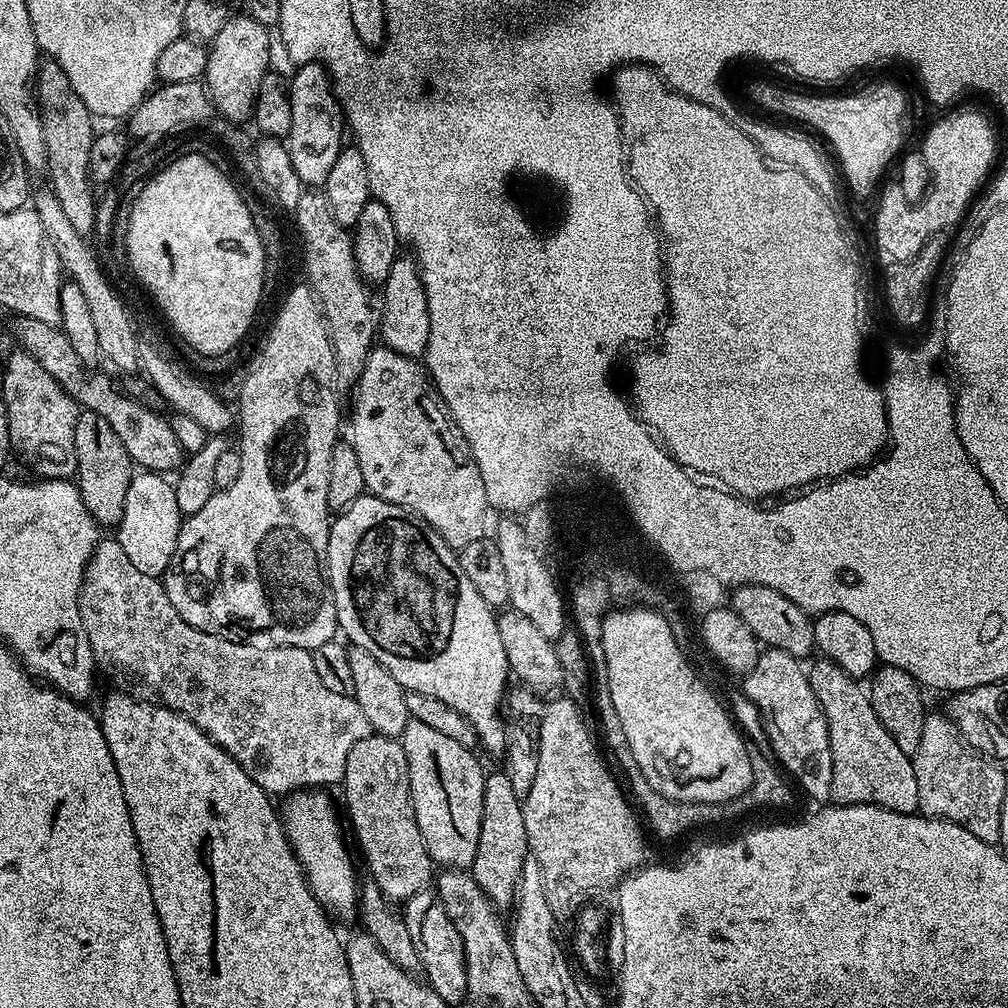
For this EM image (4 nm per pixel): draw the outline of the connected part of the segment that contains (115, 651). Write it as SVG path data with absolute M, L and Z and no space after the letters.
M116 538L101 539L92 551L92 557L84 566L84 581L80 587L80 613L82 614L82 626L86 630L86 638L90 642L90 650L94 654L97 665L103 671L105 668L106 671L113 672L116 676L133 676L134 679L141 680L153 692L151 695L159 703L190 718L190 722L194 722L194 726L198 726L198 730L202 730L214 743L222 746L222 750L226 754L230 754L230 758L234 758L234 762L238 762L238 766L242 766L242 770L246 770L246 774L250 774L250 778L254 778L254 782L258 782L258 786L262 786L264 792L291 794L297 790L311 789L313 786L339 785L344 778L346 760L350 750L362 739L373 735L370 722L366 722L366 714L362 714L362 706L358 706L358 702L350 696L334 694L319 680L314 667L314 658L309 649L278 643L273 643L272 648L259 648L256 644L239 644L236 640L227 640L227 635L203 632L190 626L190 622L186 622L182 618L182 614L178 614L178 610L174 610L170 598L166 598L163 583L157 578L142 574L127 558Z

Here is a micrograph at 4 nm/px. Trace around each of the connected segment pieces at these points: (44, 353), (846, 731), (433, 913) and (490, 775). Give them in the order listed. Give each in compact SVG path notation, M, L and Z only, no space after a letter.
M16 316L13 321L12 332L20 343L17 345L38 358L40 365L63 386L66 394L70 394L83 411L102 414L102 418L110 422L114 434L118 434L122 446L126 446L126 454L130 454L133 465L161 474L175 473L181 467L186 453L164 416L162 418L154 409L131 400L106 373L85 367L60 326L38 322L29 316Z
M817 659L807 673L828 727L832 755L831 799L837 805L877 804L891 812L915 813L918 781L914 778L912 758L902 754L894 738L890 738L890 730L886 730L878 714L874 714L872 697L865 685L832 660Z
M435 891L419 892L402 904L402 915L406 930L414 941L414 950L418 950L423 979L429 988L438 994L449 1006L463 1005L466 994L466 954L462 946L462 934L454 926L446 906Z
M489 771L484 777L482 790L482 830L478 834L478 850L474 854L471 874L482 886L484 893L492 899L493 904L511 905L515 901L520 886L520 875L525 860L529 859L526 822L522 819L520 795L514 790L507 771Z

